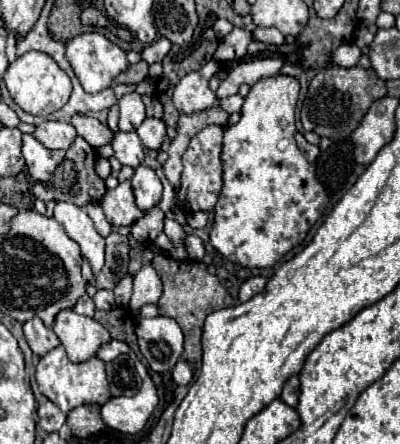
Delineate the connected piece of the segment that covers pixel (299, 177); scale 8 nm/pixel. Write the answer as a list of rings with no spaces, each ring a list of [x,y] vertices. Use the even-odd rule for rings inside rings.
[[[273,75],[273,77],[267,77],[267,79],[261,79],[257,81],[249,95],[245,97],[245,103],[241,107],[241,119],[235,123],[235,125],[227,125],[223,127],[223,151],[221,151],[221,161],[223,161],[223,189],[221,189],[221,195],[219,195],[219,201],[215,205],[215,219],[213,219],[213,227],[211,227],[211,233],[209,233],[209,243],[225,257],[229,259],[231,263],[237,263],[241,267],[249,267],[249,269],[269,269],[273,267],[281,257],[285,257],[293,247],[301,245],[309,233],[309,229],[323,217],[327,205],[329,205],[329,199],[327,199],[327,193],[323,189],[323,185],[317,181],[315,177],[315,167],[303,157],[303,153],[299,151],[299,147],[295,145],[295,105],[297,105],[297,95],[299,95],[299,83],[295,77],[287,77],[287,75]]]

